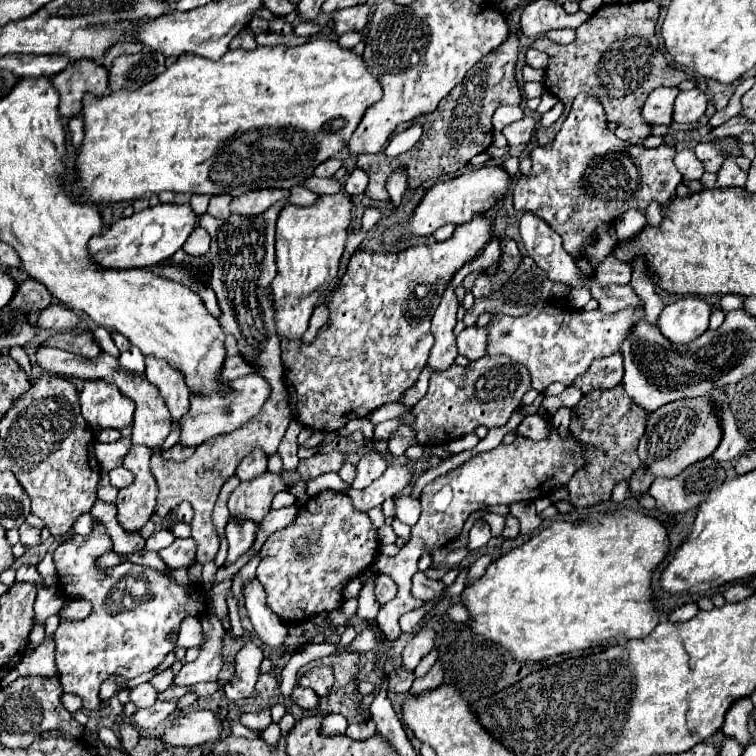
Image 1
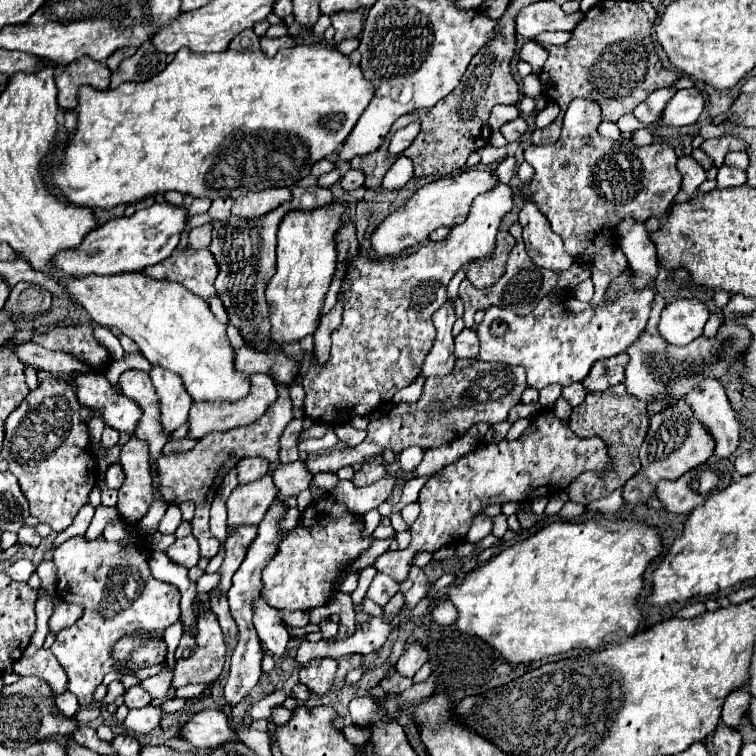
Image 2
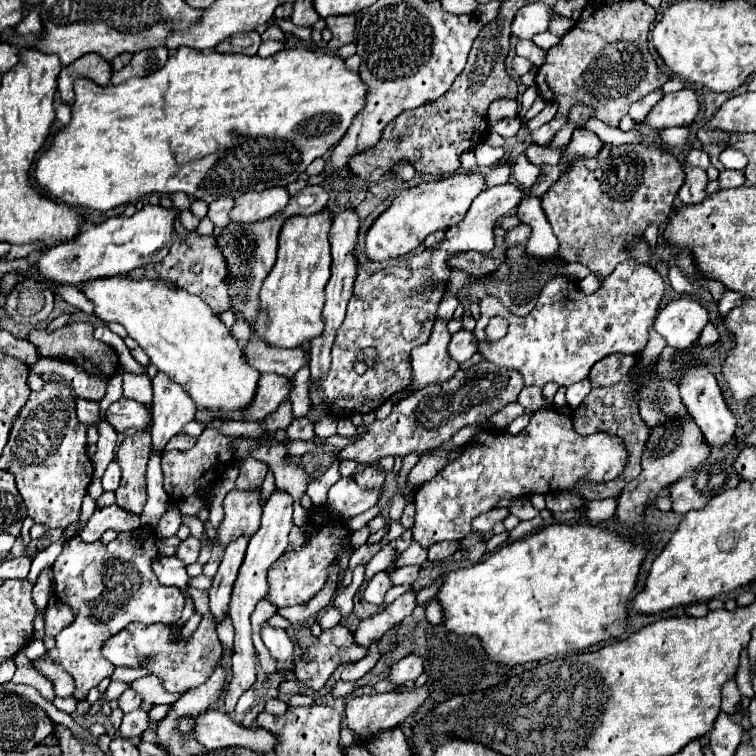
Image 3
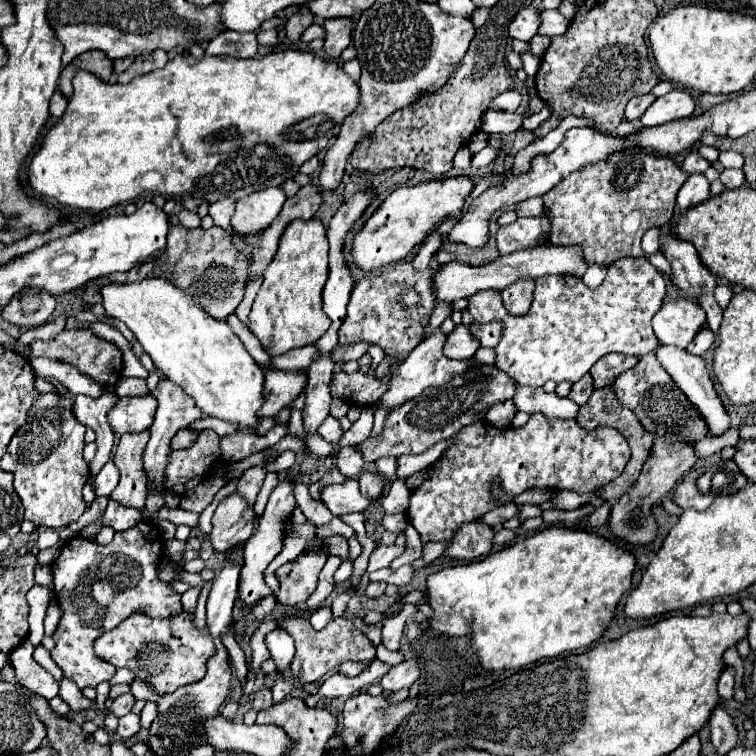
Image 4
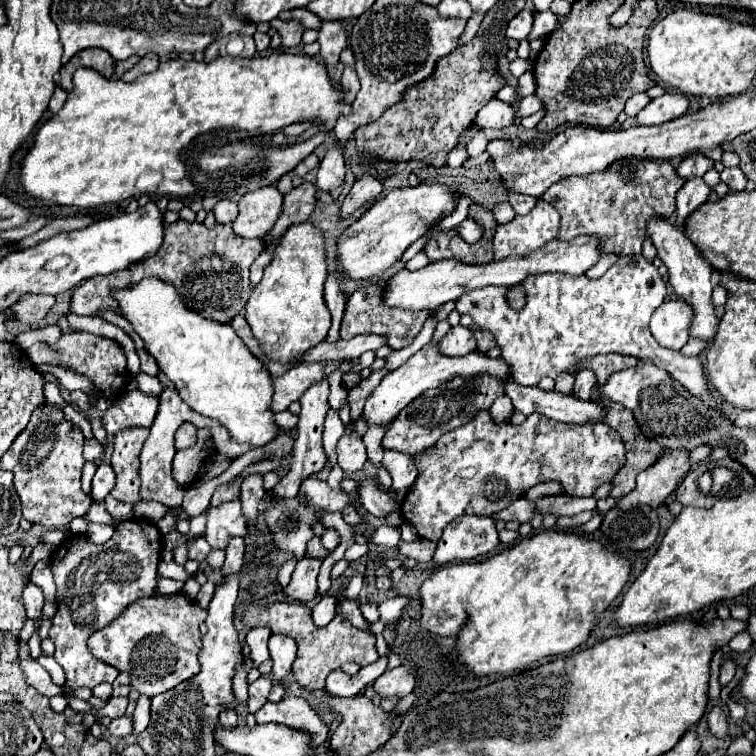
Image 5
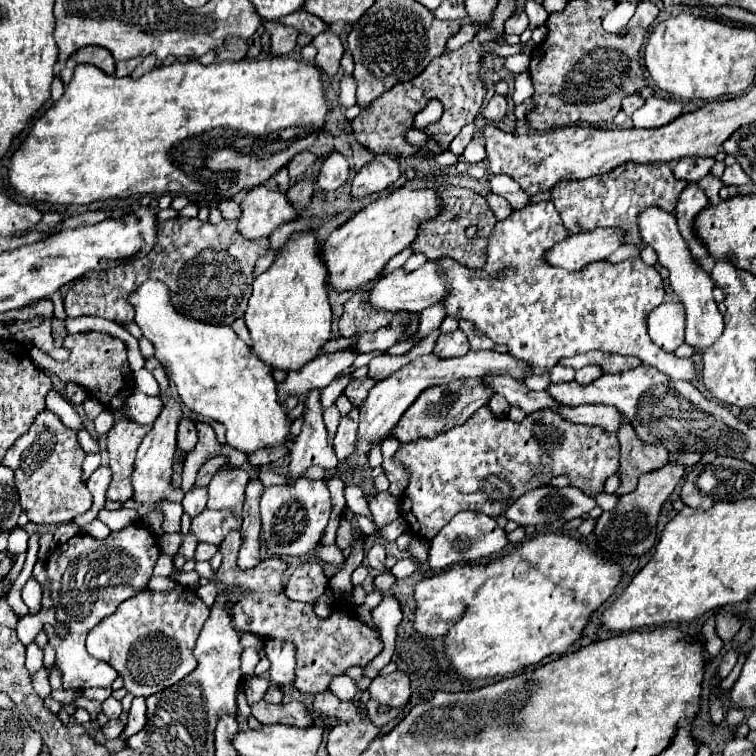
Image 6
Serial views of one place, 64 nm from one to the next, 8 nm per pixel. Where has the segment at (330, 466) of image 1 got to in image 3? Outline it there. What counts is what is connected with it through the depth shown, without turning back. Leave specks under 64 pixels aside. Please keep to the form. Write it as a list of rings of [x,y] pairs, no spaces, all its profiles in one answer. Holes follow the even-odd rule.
[[[480,362],[468,370],[458,370],[450,380],[446,382],[440,382],[440,384],[428,384],[424,386],[422,390],[416,392],[416,396],[408,396],[408,398],[402,398],[400,402],[394,404],[392,412],[388,418],[384,420],[374,420],[364,438],[360,438],[358,442],[342,448],[338,452],[338,460],[356,460],[360,464],[376,464],[380,458],[392,454],[392,456],[406,456],[410,452],[426,452],[426,450],[434,450],[438,448],[440,444],[448,442],[460,428],[464,426],[470,426],[470,424],[478,424],[478,422],[488,422],[496,412],[500,412],[506,404],[510,402],[516,402],[520,390],[524,388],[524,380],[522,380],[522,374],[520,372],[514,372],[510,368],[500,368],[492,362]]]

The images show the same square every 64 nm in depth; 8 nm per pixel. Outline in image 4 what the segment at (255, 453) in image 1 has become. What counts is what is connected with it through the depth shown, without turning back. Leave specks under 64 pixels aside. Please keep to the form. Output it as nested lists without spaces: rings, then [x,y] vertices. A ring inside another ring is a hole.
[[[258,464],[258,466],[252,466],[248,468],[240,480],[238,480],[238,486],[236,486],[236,492],[240,496],[244,496],[250,504],[256,502],[256,496],[260,492],[260,486],[264,482],[264,476],[266,476],[266,464]]]

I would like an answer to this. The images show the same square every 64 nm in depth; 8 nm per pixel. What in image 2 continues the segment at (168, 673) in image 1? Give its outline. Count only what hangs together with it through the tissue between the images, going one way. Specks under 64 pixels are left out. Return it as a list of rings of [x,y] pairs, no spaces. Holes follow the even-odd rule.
[[[164,670],[164,672],[156,674],[156,676],[150,676],[150,678],[146,678],[146,680],[142,680],[142,686],[150,692],[152,698],[162,698],[162,696],[166,696],[170,684],[172,684],[172,674],[170,674],[168,670]]]

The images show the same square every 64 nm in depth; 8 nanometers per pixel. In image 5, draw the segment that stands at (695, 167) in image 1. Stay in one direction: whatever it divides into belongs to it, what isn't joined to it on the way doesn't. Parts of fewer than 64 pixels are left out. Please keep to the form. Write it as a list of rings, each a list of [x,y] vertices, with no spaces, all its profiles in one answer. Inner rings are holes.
[[[702,178],[686,180],[686,184],[678,190],[678,204],[676,204],[676,222],[682,228],[688,214],[702,206],[710,196],[710,186]]]

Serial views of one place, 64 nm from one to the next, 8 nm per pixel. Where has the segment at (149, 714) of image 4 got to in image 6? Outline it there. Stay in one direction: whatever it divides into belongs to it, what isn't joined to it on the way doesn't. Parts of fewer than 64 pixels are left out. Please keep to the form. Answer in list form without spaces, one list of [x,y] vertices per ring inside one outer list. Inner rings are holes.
[[[140,696],[140,698],[134,698],[132,702],[132,708],[130,708],[130,714],[128,714],[128,722],[126,722],[126,728],[122,732],[122,738],[130,738],[132,734],[140,732],[146,724],[146,700]]]

